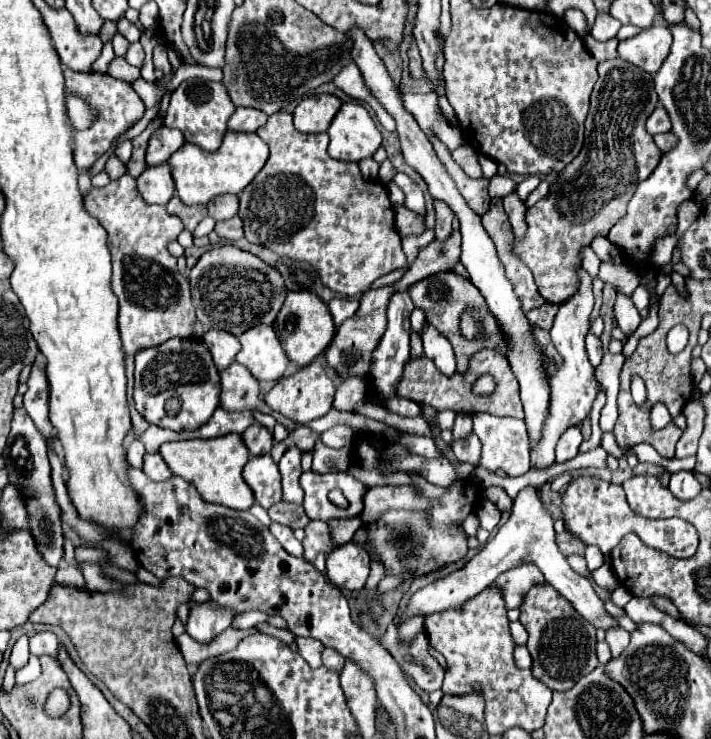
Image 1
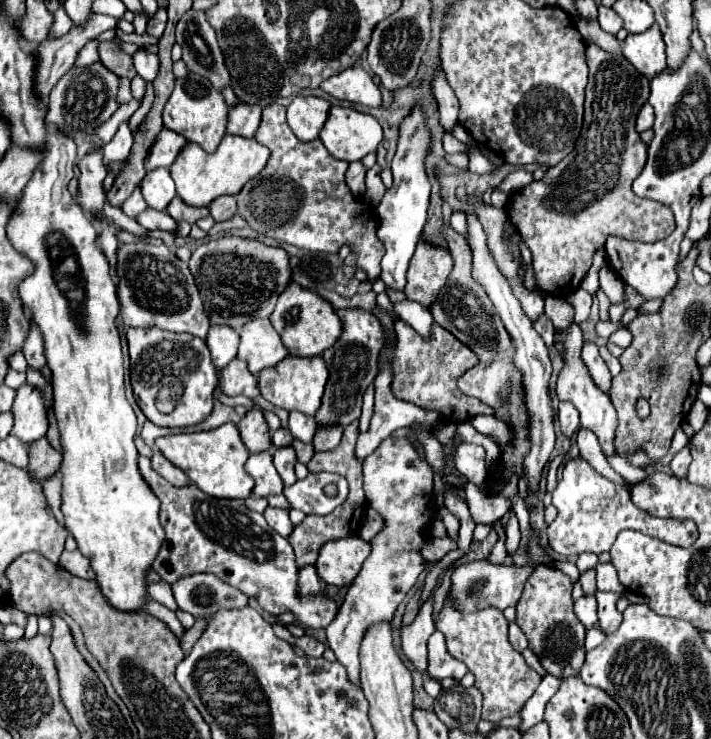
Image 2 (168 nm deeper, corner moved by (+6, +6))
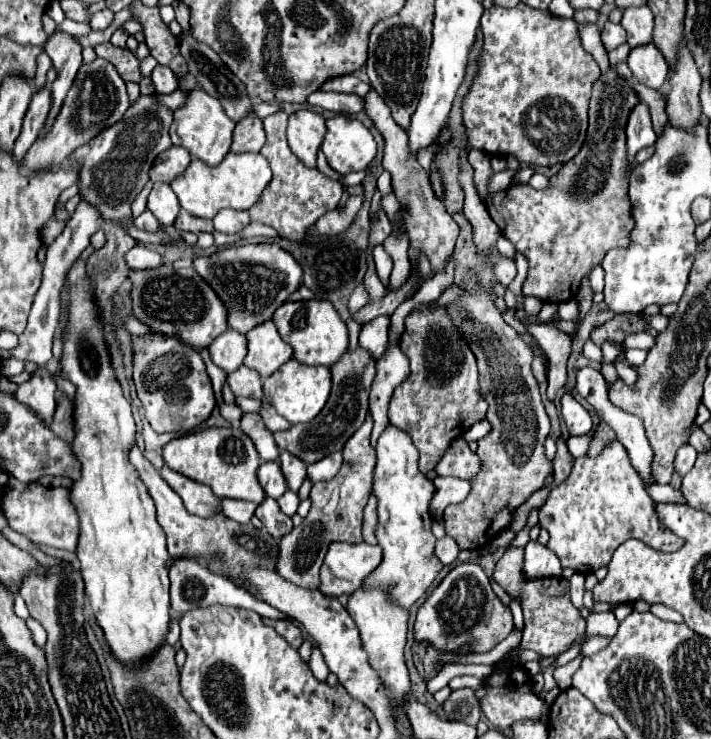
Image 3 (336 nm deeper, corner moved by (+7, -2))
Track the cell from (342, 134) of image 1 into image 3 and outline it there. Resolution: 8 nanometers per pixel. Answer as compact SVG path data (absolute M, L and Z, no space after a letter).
M335 115L327 119L327 135L323 141L327 163L337 173L367 169L377 153L377 143L371 131L355 117Z

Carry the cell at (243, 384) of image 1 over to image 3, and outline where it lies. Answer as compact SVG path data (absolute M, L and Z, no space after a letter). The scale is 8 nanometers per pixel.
M241 365L237 371L227 375L227 383L233 391L233 395L239 397L253 397L253 399L261 399L263 397L263 383L261 377L257 375L257 371Z

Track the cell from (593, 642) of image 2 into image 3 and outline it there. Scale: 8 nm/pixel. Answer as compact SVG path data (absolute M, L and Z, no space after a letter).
M579 655L579 657L575 657L573 661L569 661L567 665L563 665L563 667L557 667L557 669L555 669L553 677L555 677L555 681L557 681L557 685L559 685L561 689L571 687L571 677L573 677L573 673L579 669L581 661L583 661L583 655Z

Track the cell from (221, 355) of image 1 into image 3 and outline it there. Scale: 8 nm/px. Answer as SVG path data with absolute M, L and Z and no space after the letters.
M227 329L207 347L207 351L217 367L221 367L225 373L233 373L241 367L245 357L245 335Z

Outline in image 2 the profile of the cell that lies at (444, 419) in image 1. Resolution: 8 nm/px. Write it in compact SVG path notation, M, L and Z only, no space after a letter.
M386 327L384 329L384 347L380 351L380 373L374 381L374 393L376 393L376 405L374 405L374 417L370 421L370 429L366 433L360 433L358 435L358 443L356 443L356 455L360 459L364 459L366 455L370 455L386 437L390 437L396 429L400 427L410 427L414 423L422 425L424 429L432 429L438 421L440 421L440 415L436 411L420 411L416 405L408 403L408 401L400 401L392 395L390 391L390 375L392 375L392 357L394 357L394 347L396 347L396 337L392 331L388 331Z

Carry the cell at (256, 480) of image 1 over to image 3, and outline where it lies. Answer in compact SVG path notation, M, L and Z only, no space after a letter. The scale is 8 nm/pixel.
M271 461L271 463L261 463L259 471L257 471L257 479L259 479L259 485L263 487L265 495L267 497L281 497L285 493L285 477L281 473L281 467L277 461Z

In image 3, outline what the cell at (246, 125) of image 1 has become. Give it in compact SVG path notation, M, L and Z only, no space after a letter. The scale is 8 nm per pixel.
M249 115L247 119L237 121L235 131L233 131L233 145L231 151L235 153L243 153L243 151L261 151L265 143L265 131L263 131L263 123L259 117Z

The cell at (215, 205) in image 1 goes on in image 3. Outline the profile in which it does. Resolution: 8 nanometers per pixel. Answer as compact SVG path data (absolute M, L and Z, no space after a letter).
M219 211L213 217L215 231L229 233L229 235L239 233L247 223L249 223L249 213L247 211Z

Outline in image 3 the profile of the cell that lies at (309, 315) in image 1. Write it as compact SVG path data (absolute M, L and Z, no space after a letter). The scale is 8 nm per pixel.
M323 299L311 301L287 301L275 315L273 323L285 343L293 347L293 357L303 365L333 365L349 347L349 333L343 319L337 315L331 303Z

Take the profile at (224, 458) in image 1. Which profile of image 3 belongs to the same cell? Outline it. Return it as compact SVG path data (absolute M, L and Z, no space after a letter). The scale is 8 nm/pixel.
M209 427L177 437L163 447L163 459L173 471L211 487L219 499L243 499L253 503L261 503L265 499L265 493L257 481L257 467L261 465L259 455L241 429Z

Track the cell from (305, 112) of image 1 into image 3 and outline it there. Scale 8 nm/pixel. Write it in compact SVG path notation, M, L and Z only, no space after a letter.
M307 109L289 115L289 127L287 127L289 147L307 167L315 167L317 151L323 143L325 131L327 131L325 119L315 111Z

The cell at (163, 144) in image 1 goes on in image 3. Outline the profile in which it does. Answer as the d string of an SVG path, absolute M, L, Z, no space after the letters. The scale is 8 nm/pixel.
M171 145L167 151L163 151L153 167L151 167L151 181L161 181L161 183L171 183L177 175L181 175L185 171L185 167L189 165L191 155L183 149L183 147L175 147Z

